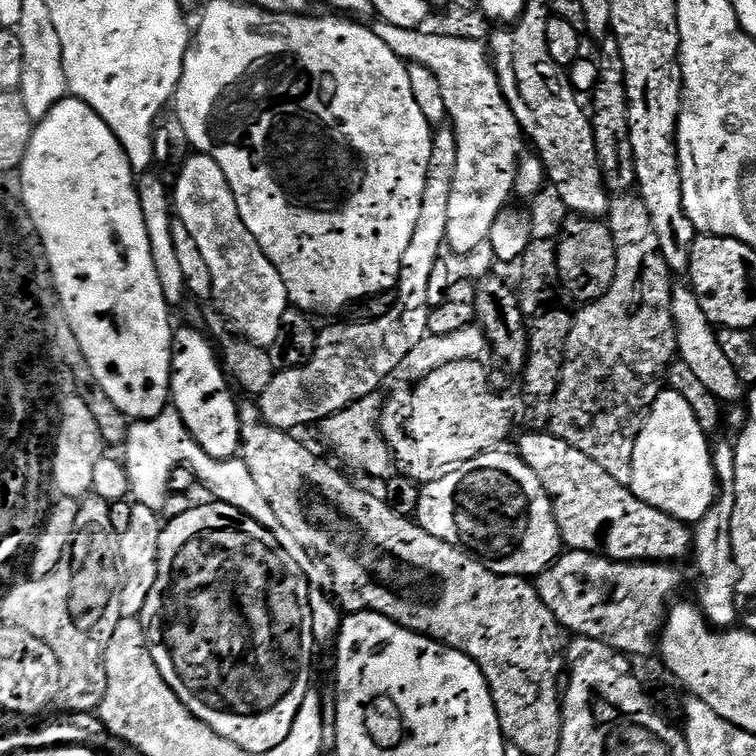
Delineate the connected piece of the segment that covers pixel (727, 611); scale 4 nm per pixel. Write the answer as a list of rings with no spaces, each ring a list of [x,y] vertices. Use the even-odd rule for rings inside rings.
[[[720,440],[711,445],[712,461],[718,481],[716,501],[706,510],[704,517],[694,525],[692,542],[694,557],[696,556],[696,572],[700,577],[696,580],[695,603],[708,623],[717,630],[728,630],[737,623],[738,613],[736,611],[736,587],[738,586],[738,566],[736,559],[732,556],[732,519],[734,518],[734,466],[736,465],[736,449],[731,443]]]

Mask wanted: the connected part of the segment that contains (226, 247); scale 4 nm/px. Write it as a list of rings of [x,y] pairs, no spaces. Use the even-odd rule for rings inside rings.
[[[192,154],[175,173],[174,180],[174,216],[190,230],[190,238],[194,238],[198,250],[202,250],[202,258],[206,258],[206,266],[210,266],[214,304],[239,335],[258,346],[271,348],[274,338],[278,338],[282,314],[290,306],[286,282],[282,282],[282,274],[274,270],[270,258],[262,254],[262,246],[258,246],[254,234],[246,230],[222,166],[214,158]]]

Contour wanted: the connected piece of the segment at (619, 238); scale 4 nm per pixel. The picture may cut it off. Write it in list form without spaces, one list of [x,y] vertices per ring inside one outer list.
[[[616,194],[609,199],[608,215],[606,223],[610,234],[614,238],[614,250],[616,251],[616,269],[614,270],[614,282],[610,282],[610,290],[602,294],[602,298],[585,303],[580,313],[575,313],[572,321],[572,329],[566,342],[564,351],[564,369],[560,375],[560,385],[556,396],[552,400],[552,416],[548,419],[547,427],[552,435],[562,438],[562,442],[570,442],[574,450],[582,450],[586,458],[594,458],[610,478],[615,478],[619,484],[631,485],[632,463],[634,462],[634,442],[638,442],[638,434],[644,425],[644,419],[652,409],[652,403],[662,391],[662,381],[673,360],[677,359],[676,351],[676,327],[672,318],[672,289],[674,287],[674,273],[669,268],[666,258],[662,258],[662,250],[658,246],[658,234],[654,230],[654,222],[650,222],[650,210],[646,210],[646,202],[642,202],[639,194]]]

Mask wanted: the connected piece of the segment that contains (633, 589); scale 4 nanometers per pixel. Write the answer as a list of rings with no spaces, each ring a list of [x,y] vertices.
[[[565,551],[545,572],[535,577],[536,593],[546,602],[550,614],[560,623],[561,628],[577,637],[585,636],[591,640],[610,646],[615,652],[622,652],[629,658],[648,656],[657,651],[658,637],[664,623],[666,609],[672,595],[680,588],[680,576],[668,562],[637,562],[624,564],[621,560],[607,560],[592,552]]]

